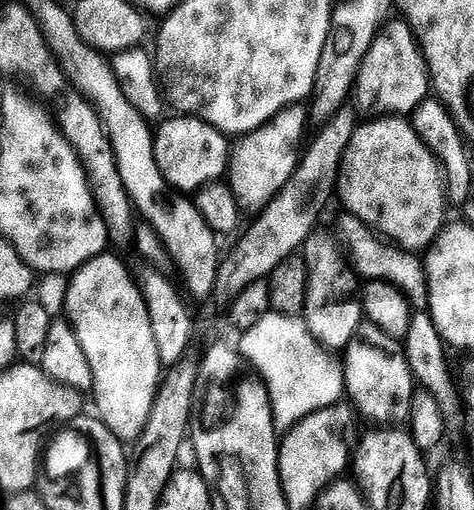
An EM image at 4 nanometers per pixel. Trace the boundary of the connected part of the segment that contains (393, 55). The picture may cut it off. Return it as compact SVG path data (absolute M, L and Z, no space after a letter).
M402 18L386 20L358 72L352 94L357 111L362 114L370 112L366 114L374 118L384 115L405 117L414 113L431 92L430 70L426 67L426 58L422 55L422 47L418 45L413 29Z

